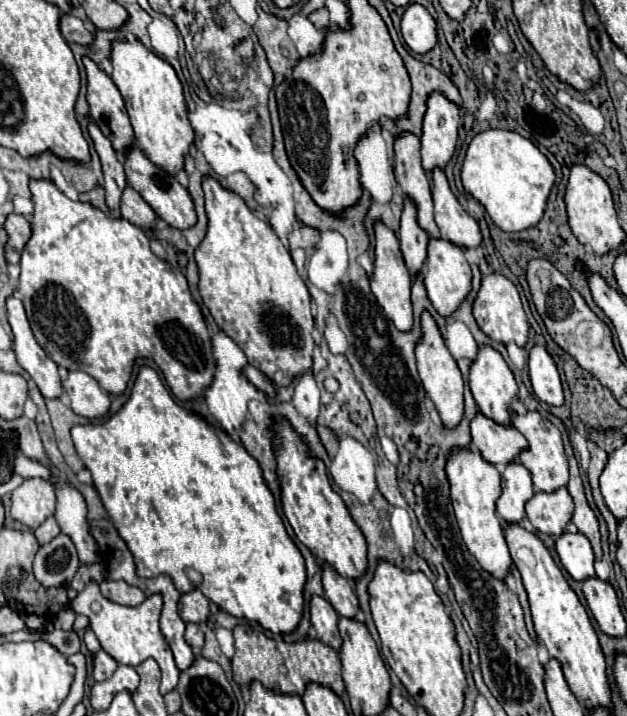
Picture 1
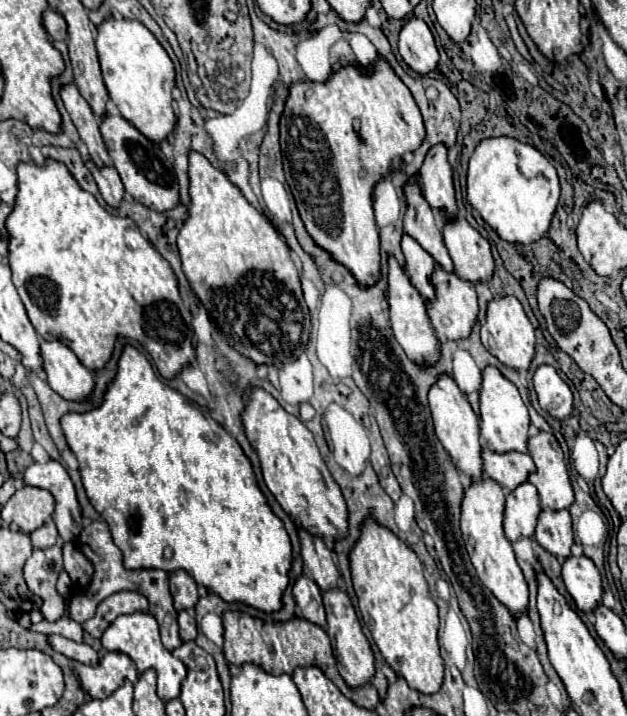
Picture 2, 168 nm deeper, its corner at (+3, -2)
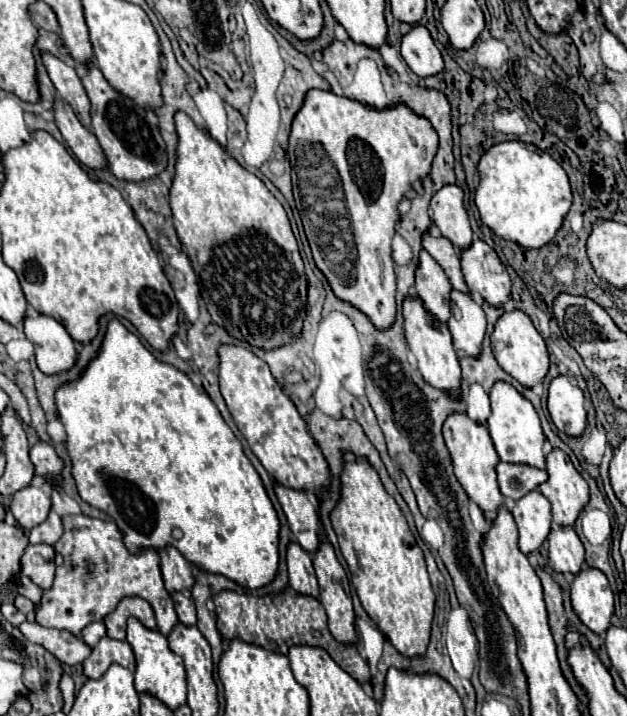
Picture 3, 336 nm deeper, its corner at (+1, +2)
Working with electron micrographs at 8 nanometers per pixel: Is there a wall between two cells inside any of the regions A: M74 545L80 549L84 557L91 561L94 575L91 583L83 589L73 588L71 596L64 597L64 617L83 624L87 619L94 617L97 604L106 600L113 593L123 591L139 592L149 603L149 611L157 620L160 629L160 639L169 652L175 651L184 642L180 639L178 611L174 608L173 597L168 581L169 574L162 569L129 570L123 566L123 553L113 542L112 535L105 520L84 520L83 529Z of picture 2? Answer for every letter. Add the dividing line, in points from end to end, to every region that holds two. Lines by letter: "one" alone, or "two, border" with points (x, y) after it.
A: one

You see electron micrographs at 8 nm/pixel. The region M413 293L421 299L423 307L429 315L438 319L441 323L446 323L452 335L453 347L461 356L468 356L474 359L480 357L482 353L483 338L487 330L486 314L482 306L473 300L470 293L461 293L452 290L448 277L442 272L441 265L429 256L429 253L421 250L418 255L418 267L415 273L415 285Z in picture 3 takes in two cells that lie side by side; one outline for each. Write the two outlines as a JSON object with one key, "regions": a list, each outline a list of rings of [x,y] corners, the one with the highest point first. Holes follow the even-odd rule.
{"regions":[[[[421,250],[413,293],[421,299],[427,313],[441,323],[448,323],[450,318],[451,290],[450,281],[442,272],[441,265],[438,265],[429,253]]],[[[451,290],[451,314],[447,326],[453,347],[461,356],[474,359],[482,353],[483,338],[487,330],[486,314],[470,293]]]]}

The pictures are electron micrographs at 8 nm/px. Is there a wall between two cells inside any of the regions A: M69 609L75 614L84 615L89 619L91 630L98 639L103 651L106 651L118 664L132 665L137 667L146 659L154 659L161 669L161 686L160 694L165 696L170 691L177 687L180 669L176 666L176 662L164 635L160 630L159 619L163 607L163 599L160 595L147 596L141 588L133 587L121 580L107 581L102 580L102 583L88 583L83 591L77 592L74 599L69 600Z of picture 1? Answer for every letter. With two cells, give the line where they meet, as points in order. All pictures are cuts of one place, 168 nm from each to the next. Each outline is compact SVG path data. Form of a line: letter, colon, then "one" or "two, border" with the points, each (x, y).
A: two, border (99, 584), (100, 591), (105, 596), (122, 605), (135, 606), (147, 596)

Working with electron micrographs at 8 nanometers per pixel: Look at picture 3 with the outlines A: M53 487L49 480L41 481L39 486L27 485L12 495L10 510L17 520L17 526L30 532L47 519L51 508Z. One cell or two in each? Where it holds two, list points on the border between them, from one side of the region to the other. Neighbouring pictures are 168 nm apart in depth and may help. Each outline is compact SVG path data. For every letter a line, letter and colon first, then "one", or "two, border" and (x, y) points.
A: one

